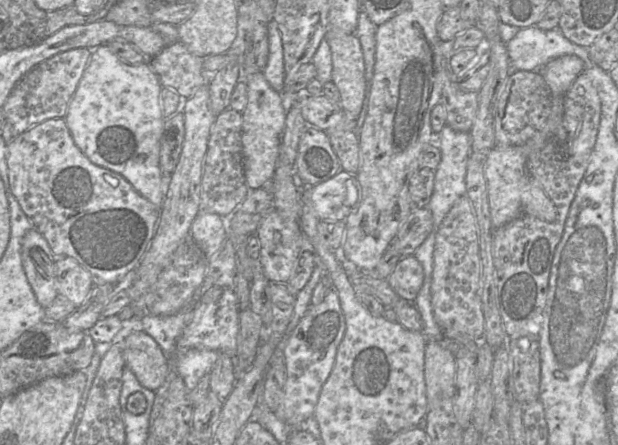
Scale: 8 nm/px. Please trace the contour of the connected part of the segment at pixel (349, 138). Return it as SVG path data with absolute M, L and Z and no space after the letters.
M354 130L325 131L338 157L341 169L356 175L360 166L359 139Z

